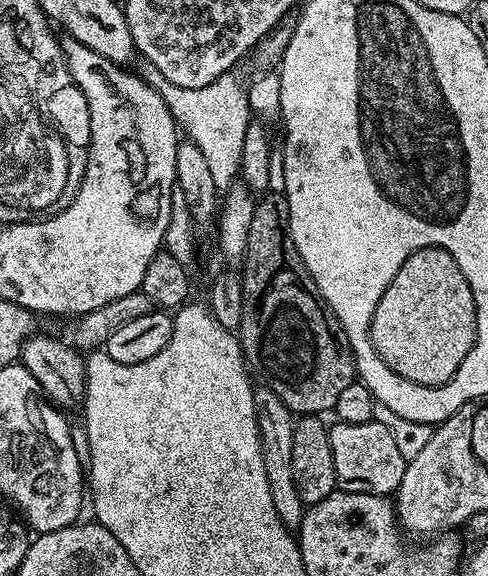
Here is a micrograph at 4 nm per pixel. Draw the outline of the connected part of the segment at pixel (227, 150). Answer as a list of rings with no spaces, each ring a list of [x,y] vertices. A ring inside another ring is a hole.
[[[140,61],[136,74],[165,100],[176,127],[201,148],[213,175],[216,191],[226,192],[236,185],[241,164],[241,144],[245,144],[245,128],[249,128],[253,111],[248,91],[239,87],[234,73],[222,74],[213,84],[203,88],[180,88],[172,84],[152,62]],[[187,133],[187,134],[186,134]]]

